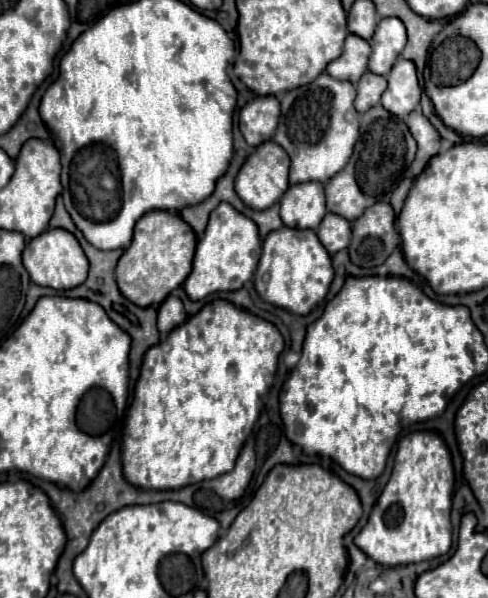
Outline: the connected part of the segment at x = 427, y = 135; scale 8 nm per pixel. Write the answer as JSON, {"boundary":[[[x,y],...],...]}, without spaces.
{"boundary":[[[420,110],[410,112],[406,124],[408,124],[412,136],[414,136],[416,142],[418,142],[418,152],[416,152],[414,164],[410,164],[410,172],[412,172],[414,176],[418,176],[418,174],[426,168],[428,160],[430,160],[434,154],[440,152],[440,142],[442,142],[442,138],[440,138],[440,134],[436,132],[436,128],[430,124],[430,120],[428,120]]]}

